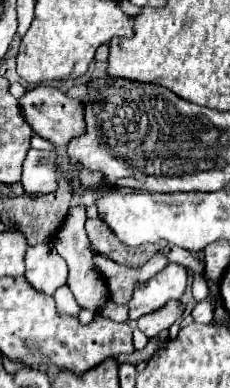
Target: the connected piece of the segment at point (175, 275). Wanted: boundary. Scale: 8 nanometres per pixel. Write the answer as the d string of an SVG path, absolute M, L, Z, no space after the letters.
M168 264L164 270L160 270L154 278L150 278L146 284L142 284L132 300L128 302L130 308L130 320L138 320L140 316L146 316L170 300L180 300L188 286L188 270L180 264Z

